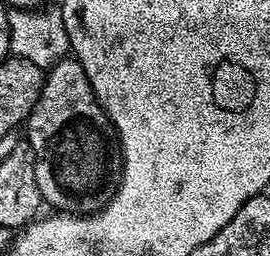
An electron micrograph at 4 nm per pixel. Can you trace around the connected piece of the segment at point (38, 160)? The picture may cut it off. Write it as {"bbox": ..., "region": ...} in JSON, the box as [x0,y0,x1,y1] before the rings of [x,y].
{"bbox":[26,58,123,214],"region":[[[64,58],[46,69],[43,88],[39,92],[37,102],[31,113],[27,115],[26,143],[30,144],[35,155],[35,173],[37,174],[37,190],[44,205],[52,204],[52,209],[63,214],[90,214],[100,211],[111,199],[123,170],[123,154],[119,150],[119,142],[115,127],[107,112],[99,105],[95,91],[91,88],[89,78],[74,58]]]}

